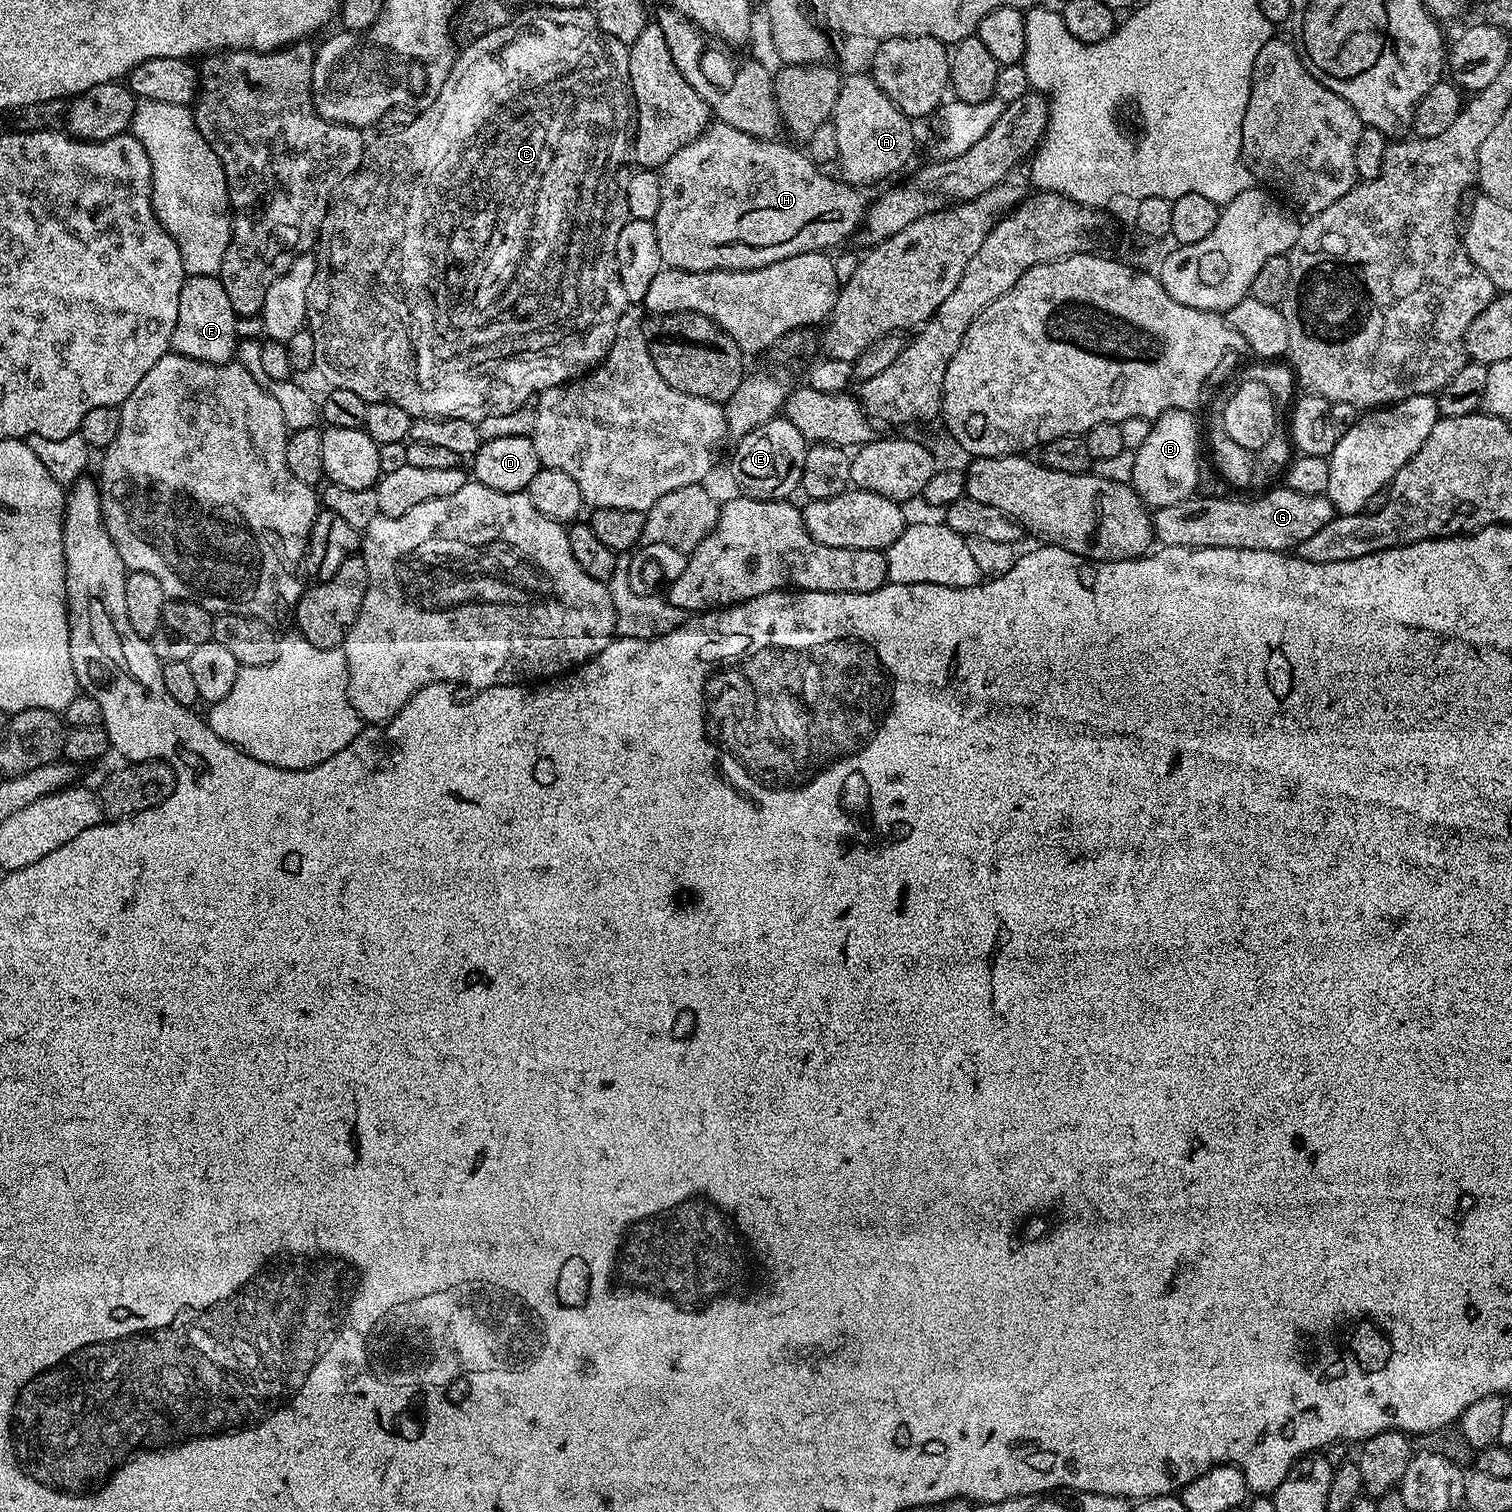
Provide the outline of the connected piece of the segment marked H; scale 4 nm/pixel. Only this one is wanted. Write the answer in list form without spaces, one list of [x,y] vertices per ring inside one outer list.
[[[712,122],[697,140],[667,160],[660,172],[662,206],[654,221],[663,267],[691,272],[758,270],[782,258],[794,258],[794,254],[832,250],[863,225],[863,191],[835,175],[827,176],[807,151],[780,142],[776,138],[759,140],[729,124]]]

